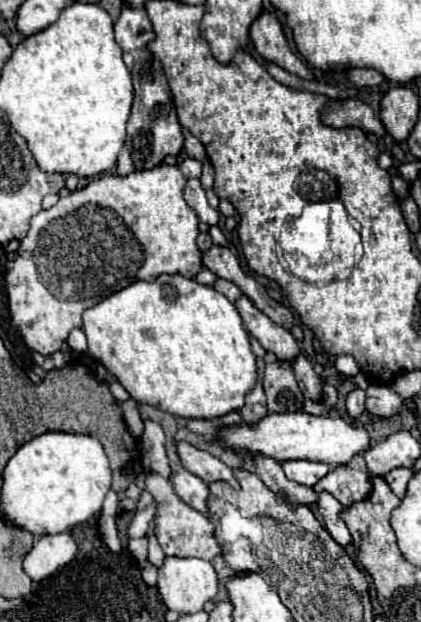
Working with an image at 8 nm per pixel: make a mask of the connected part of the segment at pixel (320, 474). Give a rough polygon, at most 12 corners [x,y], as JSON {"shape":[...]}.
{"shape":[[303,459],[281,463],[285,475],[305,487],[323,479],[331,465]]}

